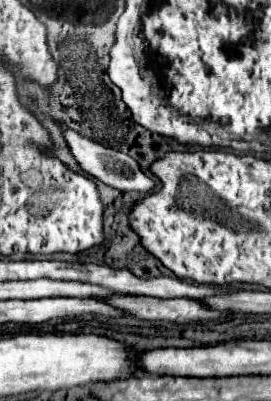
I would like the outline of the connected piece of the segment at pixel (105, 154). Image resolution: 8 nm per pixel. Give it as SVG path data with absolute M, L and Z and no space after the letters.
M64 131L66 139L68 139L68 145L72 149L72 155L78 159L80 167L90 173L92 177L96 177L98 181L118 189L118 191L138 191L138 193L150 193L154 191L154 181L150 177L146 177L138 165L138 161L134 161L130 155L124 155L120 151L114 151L114 149L108 149L108 147L102 147L98 143L94 143L92 139L88 137L82 137L74 131Z

